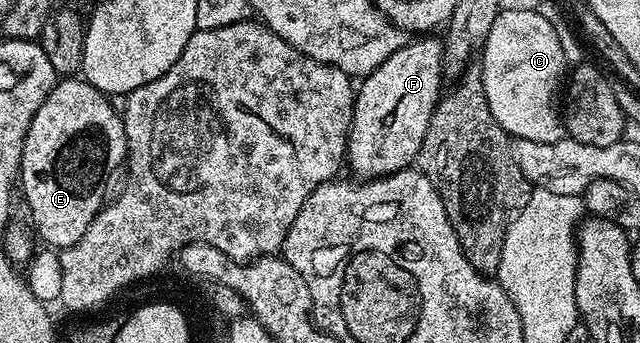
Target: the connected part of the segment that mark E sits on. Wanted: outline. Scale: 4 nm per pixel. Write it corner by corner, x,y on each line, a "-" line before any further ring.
79,76
57,80
28,128
18,185
24,188
39,240
41,237
53,250
68,249
86,235
86,227
106,204
104,184
108,176
119,165
121,168
128,156
124,118
108,101
109,94

